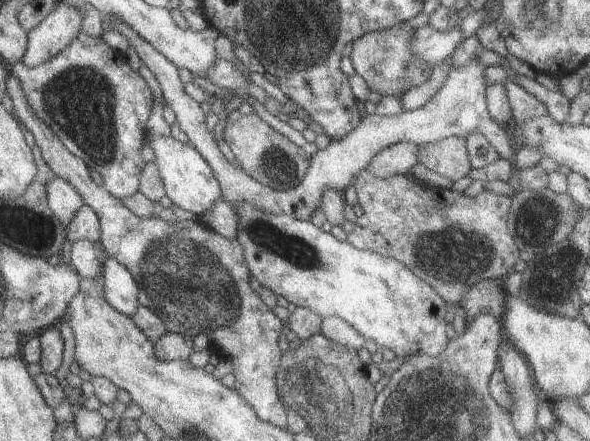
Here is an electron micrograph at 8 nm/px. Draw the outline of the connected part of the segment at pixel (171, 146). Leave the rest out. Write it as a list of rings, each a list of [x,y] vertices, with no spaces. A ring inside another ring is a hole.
[[[153,136],[149,138],[149,150],[153,152],[153,164],[159,170],[161,184],[165,188],[165,196],[179,206],[181,210],[191,210],[193,214],[201,216],[207,212],[219,198],[221,198],[221,186],[215,180],[209,164],[201,158],[201,154],[189,146],[173,140],[171,136]]]

